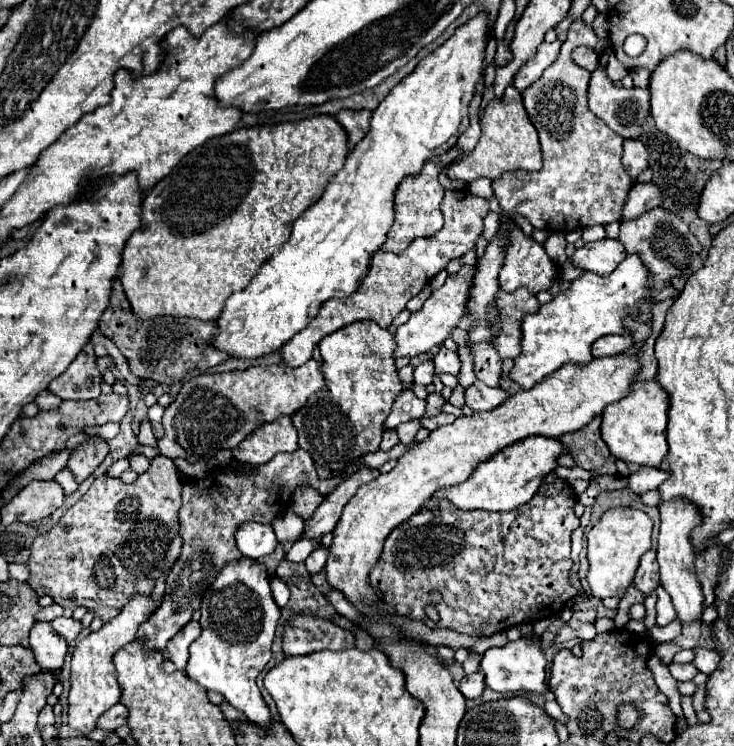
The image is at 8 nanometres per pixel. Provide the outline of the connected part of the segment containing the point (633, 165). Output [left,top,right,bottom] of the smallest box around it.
[623,139,647,181]

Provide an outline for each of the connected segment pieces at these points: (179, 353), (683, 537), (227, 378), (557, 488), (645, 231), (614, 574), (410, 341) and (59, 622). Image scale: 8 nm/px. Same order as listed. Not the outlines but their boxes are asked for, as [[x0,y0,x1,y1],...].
[[99,279,229,383],[657,499,705,623],[159,359,325,463],[369,473,579,635],[619,207,703,289],[587,509,651,599],[393,267,473,357],[51,617,81,641]]

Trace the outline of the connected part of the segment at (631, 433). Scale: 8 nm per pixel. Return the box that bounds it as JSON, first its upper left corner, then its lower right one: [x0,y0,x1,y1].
[601,379,667,467]

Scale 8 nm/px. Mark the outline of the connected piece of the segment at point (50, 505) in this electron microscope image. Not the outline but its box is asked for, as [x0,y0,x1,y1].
[3,481,63,525]

